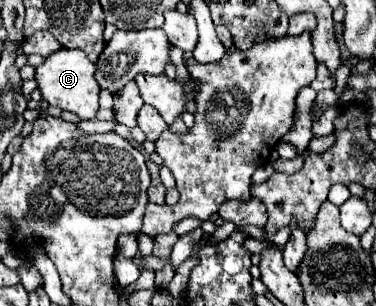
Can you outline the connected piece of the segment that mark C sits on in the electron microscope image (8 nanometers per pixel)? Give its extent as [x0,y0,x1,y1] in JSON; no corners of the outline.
[36,48,100,120]

